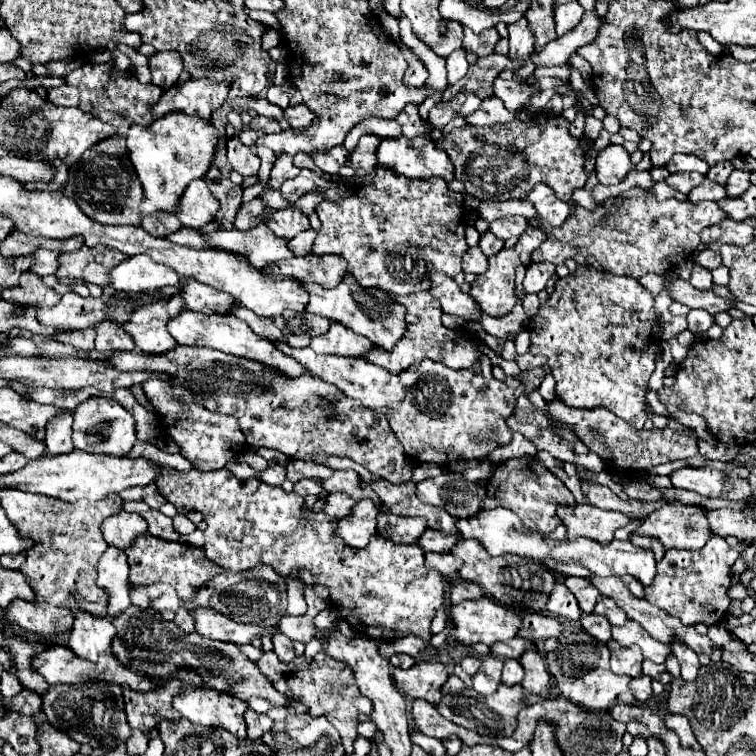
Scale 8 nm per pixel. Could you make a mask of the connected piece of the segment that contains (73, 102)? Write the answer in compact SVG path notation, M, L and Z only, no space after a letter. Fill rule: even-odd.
M68 85L48 89L48 101L56 107L76 107L78 105L78 89L68 87Z

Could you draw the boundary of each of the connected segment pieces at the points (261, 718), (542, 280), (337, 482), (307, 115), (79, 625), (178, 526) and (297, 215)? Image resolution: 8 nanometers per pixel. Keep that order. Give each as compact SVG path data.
M248 709L244 713L244 717L246 717L246 725L248 725L248 739L262 739L262 735L266 731L270 731L274 725L274 721L268 715L260 715L252 709Z
M532 263L526 269L524 277L524 291L526 293L540 293L546 287L546 281L556 273L556 267L552 263Z
M352 469L336 471L330 479L324 479L322 481L322 487L328 493L346 493L354 501L360 501L362 497L370 497L370 499L376 501L376 507L382 507L382 501L378 499L378 495L374 495L370 489L364 489L362 477L356 471L352 471Z
M300 103L296 107L288 107L284 113L286 113L286 121L294 129L308 129L312 125L312 113L304 103Z
M72 603L74 611L74 627L68 635L68 647L82 659L98 659L100 653L110 651L110 643L114 639L114 625L110 617L96 617L78 609Z
M176 515L176 517L174 517L174 529L176 529L180 535L190 535L190 533L196 529L196 525L194 525L186 515Z
M288 207L288 209L284 209L284 211L276 211L266 225L274 231L274 235L278 235L278 237L282 237L282 239L292 239L292 237L298 235L300 231L310 229L308 217L302 215L302 213L300 213L298 209L294 209L294 207Z

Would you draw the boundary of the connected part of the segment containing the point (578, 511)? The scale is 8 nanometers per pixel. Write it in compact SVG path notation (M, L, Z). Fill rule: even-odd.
M562 505L558 517L568 531L568 537L614 537L618 527L624 527L630 519L618 511L604 511L592 505Z

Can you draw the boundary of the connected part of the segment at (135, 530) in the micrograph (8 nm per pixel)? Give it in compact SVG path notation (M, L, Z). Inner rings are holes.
M120 511L102 523L102 535L108 545L128 549L140 535L148 535L148 523L136 513Z

